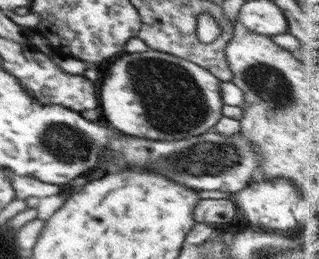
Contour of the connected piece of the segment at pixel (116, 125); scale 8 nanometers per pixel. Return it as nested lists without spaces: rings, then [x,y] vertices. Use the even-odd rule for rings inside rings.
[[[149,49],[147,52],[125,53],[112,61],[100,86],[99,110],[114,129],[130,136],[156,141],[184,140],[212,133],[222,115],[221,80],[208,69],[192,61]]]

